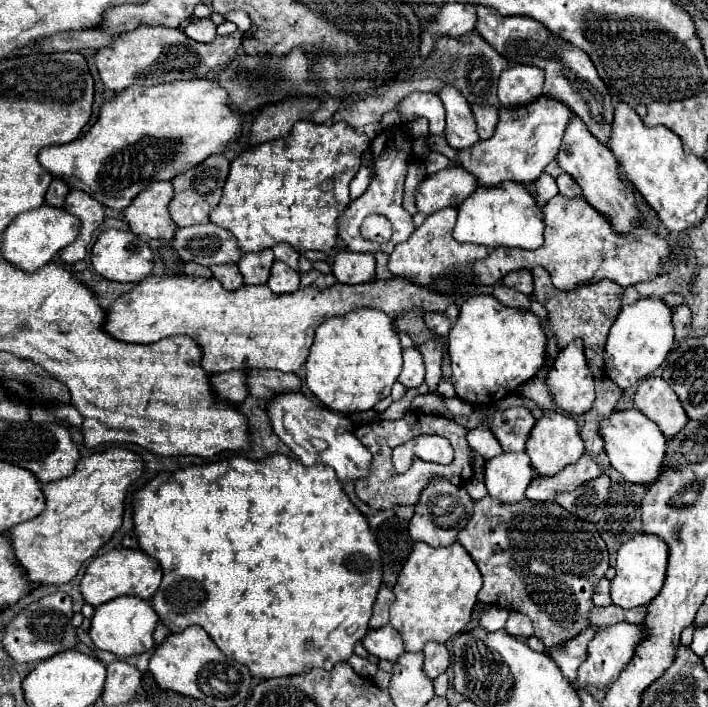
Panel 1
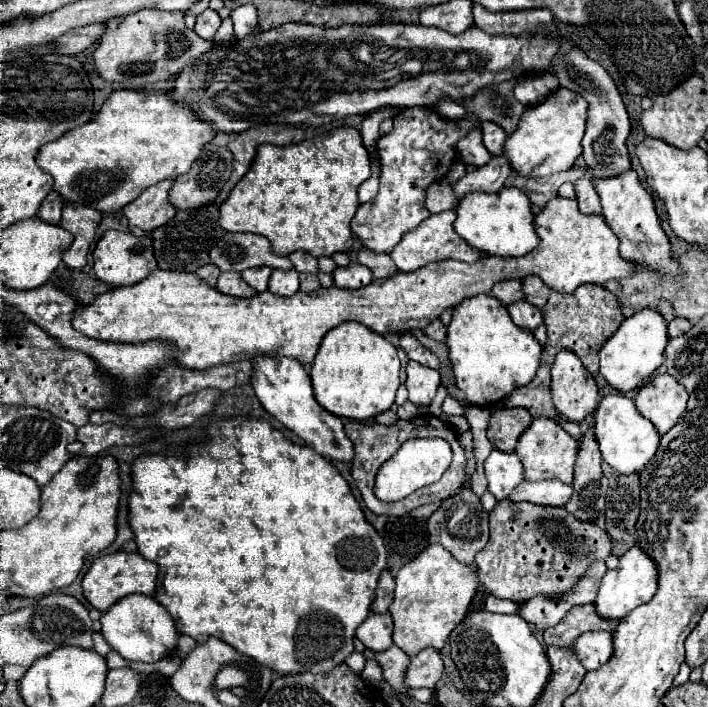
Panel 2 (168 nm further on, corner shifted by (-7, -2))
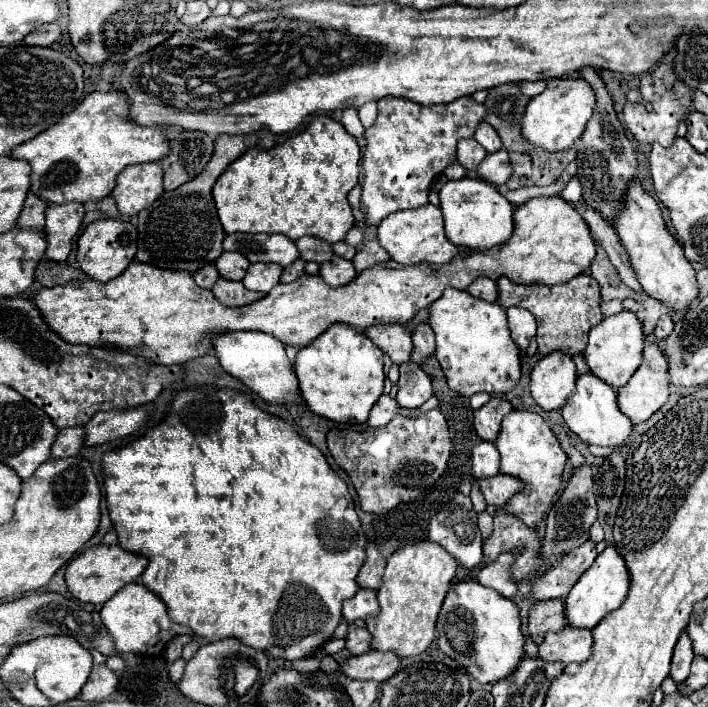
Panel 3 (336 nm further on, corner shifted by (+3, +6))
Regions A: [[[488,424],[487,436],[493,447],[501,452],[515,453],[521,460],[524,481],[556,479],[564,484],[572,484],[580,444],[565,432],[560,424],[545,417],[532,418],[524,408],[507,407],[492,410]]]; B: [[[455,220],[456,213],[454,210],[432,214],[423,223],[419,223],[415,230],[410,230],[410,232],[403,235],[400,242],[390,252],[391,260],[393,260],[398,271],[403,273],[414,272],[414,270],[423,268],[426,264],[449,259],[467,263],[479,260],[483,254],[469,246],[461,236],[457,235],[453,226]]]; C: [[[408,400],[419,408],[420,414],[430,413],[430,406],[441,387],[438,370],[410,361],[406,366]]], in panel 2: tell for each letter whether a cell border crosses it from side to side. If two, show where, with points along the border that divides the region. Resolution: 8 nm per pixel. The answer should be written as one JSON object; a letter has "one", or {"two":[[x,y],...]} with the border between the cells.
{"A":{"two":[[533,418],[518,436],[514,452]]},"B":"one","C":"one"}

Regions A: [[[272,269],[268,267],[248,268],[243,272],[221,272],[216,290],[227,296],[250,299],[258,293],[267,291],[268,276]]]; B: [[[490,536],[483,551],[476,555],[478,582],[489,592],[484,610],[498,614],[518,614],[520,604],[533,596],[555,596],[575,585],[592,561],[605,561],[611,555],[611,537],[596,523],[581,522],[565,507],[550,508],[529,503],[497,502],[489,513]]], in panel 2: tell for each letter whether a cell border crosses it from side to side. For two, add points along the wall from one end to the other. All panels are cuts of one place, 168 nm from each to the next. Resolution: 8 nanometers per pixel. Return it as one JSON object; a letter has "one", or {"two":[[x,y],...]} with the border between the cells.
{"A":{"two":[[240,272],[240,277],[258,292]]},"B":{"two":[[489,593],[501,598],[513,599],[519,605]]}}

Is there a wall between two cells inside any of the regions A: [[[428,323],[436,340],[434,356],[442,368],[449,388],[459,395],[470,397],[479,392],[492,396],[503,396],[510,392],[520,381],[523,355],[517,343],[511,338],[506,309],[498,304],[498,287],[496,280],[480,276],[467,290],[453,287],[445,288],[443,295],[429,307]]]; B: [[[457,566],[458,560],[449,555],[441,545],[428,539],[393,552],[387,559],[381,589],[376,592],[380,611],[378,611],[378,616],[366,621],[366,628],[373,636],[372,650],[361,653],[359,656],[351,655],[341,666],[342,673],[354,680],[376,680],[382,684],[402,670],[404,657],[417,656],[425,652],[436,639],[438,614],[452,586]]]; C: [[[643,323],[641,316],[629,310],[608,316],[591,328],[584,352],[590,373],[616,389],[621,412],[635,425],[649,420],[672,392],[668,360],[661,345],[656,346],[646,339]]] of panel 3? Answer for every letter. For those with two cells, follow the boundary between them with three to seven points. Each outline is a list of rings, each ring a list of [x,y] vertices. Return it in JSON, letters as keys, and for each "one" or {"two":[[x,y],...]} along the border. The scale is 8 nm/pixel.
{"A":{"two":[[465,291],[477,298],[497,303]]},"B":{"two":[[372,649],[379,651],[393,650],[402,658]]},"C":{"two":[[647,340],[642,349],[640,364],[630,377],[616,389]]}}

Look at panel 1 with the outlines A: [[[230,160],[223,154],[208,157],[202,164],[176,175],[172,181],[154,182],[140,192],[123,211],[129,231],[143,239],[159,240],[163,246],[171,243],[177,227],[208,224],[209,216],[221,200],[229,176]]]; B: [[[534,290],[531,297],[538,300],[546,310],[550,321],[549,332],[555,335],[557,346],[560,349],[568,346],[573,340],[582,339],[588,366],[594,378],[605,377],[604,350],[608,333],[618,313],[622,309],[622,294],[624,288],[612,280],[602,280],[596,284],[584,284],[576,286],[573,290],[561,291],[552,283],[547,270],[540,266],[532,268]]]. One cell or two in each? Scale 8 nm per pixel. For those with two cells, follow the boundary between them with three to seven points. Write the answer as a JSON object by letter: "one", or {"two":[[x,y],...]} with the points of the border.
{"A":{"two":[[171,181],[173,196],[169,202],[168,210],[169,216],[177,226]]},"B":"one"}

